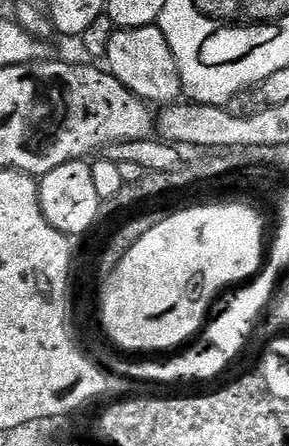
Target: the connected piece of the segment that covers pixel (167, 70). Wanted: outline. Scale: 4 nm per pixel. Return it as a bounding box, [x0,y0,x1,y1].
[105,25,184,105]

